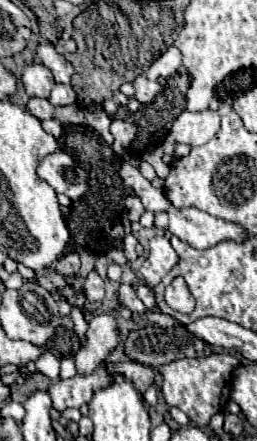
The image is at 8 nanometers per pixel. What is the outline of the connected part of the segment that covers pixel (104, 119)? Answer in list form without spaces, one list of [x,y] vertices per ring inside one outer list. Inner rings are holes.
[[[92,104],[84,108],[84,116],[86,116],[86,124],[90,128],[94,128],[108,144],[112,144],[112,134],[110,134],[110,122],[112,118],[104,112],[104,108],[100,104]]]

